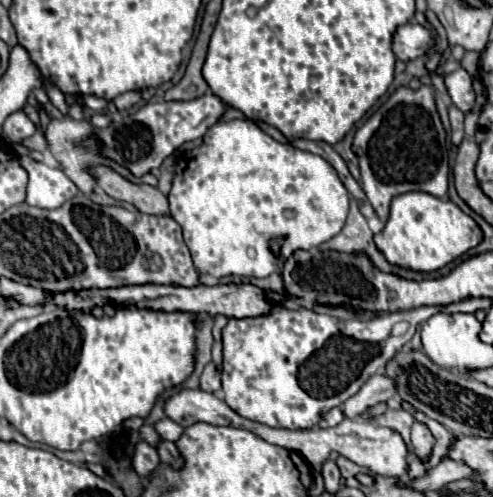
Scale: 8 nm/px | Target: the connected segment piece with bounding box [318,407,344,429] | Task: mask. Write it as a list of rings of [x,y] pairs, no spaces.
[[[336,407],[336,409],[330,409],[330,411],[328,411],[328,413],[322,417],[322,421],[318,423],[318,427],[328,429],[330,425],[338,425],[342,419],[344,419],[344,415],[342,415],[342,411]]]

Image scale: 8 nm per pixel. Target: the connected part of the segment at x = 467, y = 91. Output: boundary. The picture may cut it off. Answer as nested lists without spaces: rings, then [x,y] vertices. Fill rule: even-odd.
[[[456,69],[448,77],[444,77],[448,95],[452,97],[452,103],[462,111],[470,113],[474,107],[474,89],[472,89],[472,77],[464,69]]]

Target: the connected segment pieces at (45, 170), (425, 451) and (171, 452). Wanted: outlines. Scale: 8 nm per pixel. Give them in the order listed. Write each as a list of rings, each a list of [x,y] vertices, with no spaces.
[[[28,155],[20,157],[20,165],[28,173],[26,203],[34,207],[60,207],[68,197],[78,193],[78,187],[60,169],[32,161]]]
[[[414,421],[414,425],[412,425],[412,449],[414,449],[414,453],[418,457],[428,457],[432,451],[432,445],[434,445],[434,439],[432,439],[432,433],[426,427],[426,423]]]
[[[162,441],[162,445],[158,447],[158,455],[160,455],[160,461],[170,465],[172,469],[182,469],[184,467],[184,459],[180,457],[176,445],[170,443],[170,441]]]

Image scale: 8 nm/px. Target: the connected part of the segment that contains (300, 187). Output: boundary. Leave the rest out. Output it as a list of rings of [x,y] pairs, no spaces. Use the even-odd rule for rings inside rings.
[[[234,119],[214,123],[204,135],[202,145],[196,147],[190,153],[188,163],[180,167],[182,169],[176,169],[172,191],[168,195],[170,215],[182,225],[184,241],[192,253],[192,261],[200,277],[270,277],[272,273],[282,271],[282,265],[290,253],[318,247],[336,237],[348,217],[350,195],[344,189],[336,169],[324,157],[274,141],[252,121]],[[270,237],[282,241],[280,257],[268,249]]]

